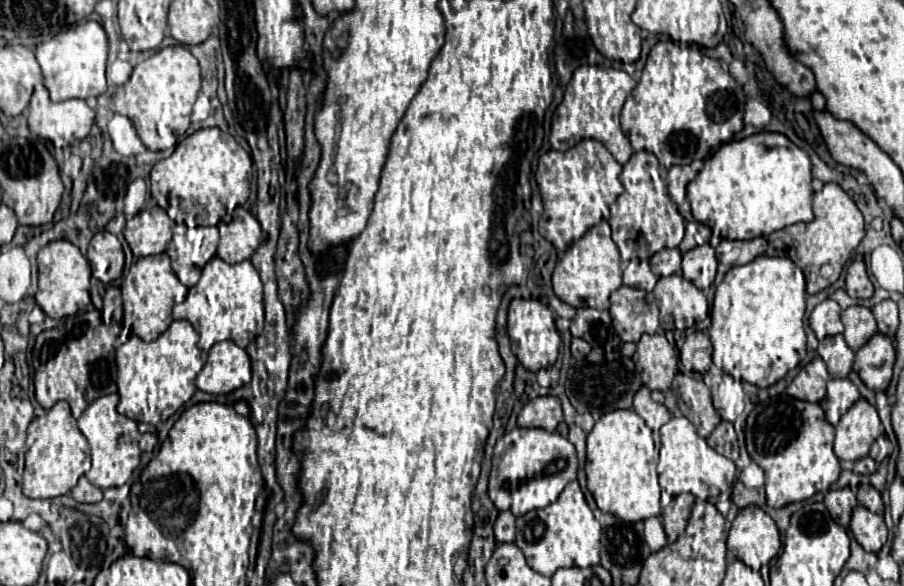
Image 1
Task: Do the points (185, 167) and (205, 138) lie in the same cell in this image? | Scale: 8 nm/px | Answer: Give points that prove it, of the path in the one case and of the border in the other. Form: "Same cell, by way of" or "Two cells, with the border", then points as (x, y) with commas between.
Same cell, by way of (188, 146)

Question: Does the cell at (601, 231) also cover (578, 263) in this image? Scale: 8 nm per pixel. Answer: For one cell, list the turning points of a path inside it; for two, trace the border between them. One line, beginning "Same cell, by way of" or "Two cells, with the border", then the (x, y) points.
Same cell, by way of (592, 232), (574, 254)

